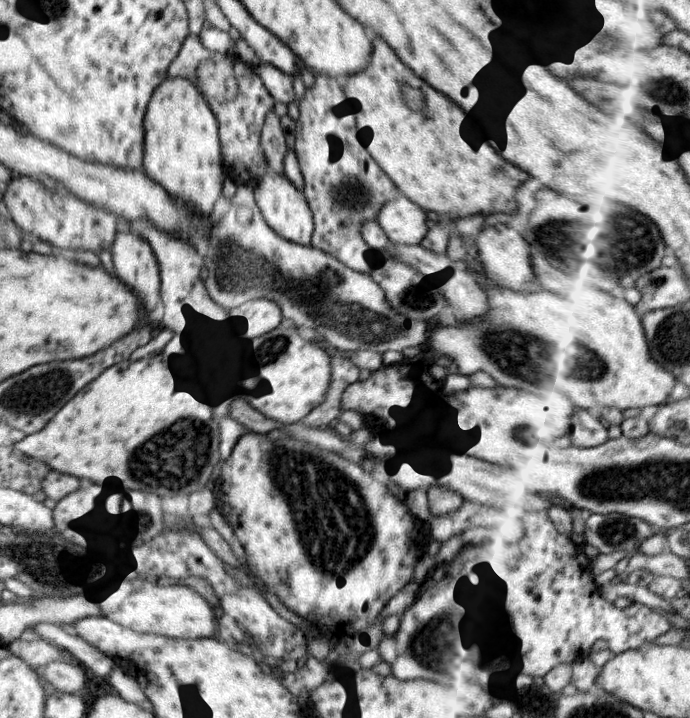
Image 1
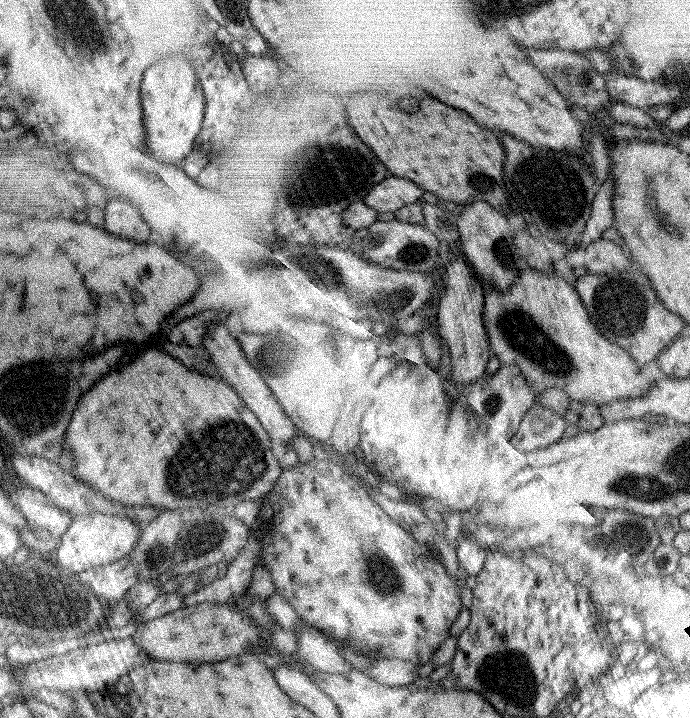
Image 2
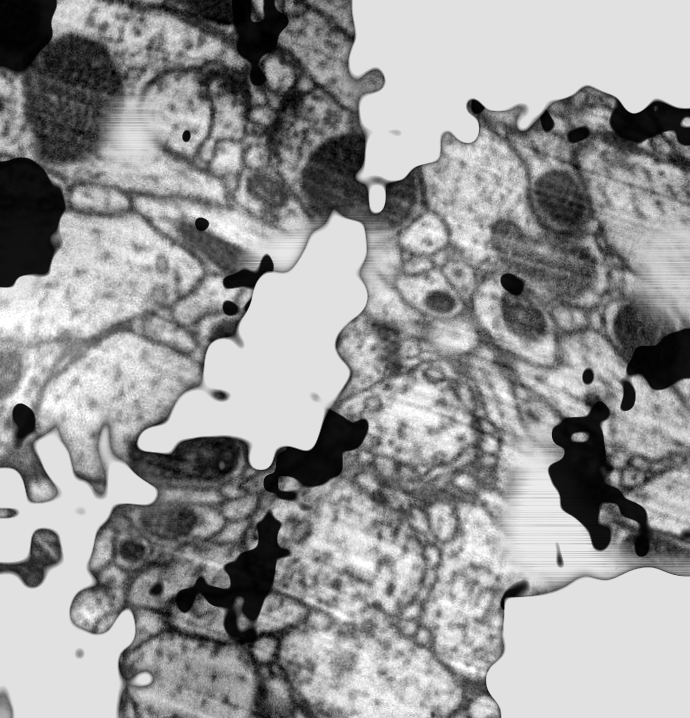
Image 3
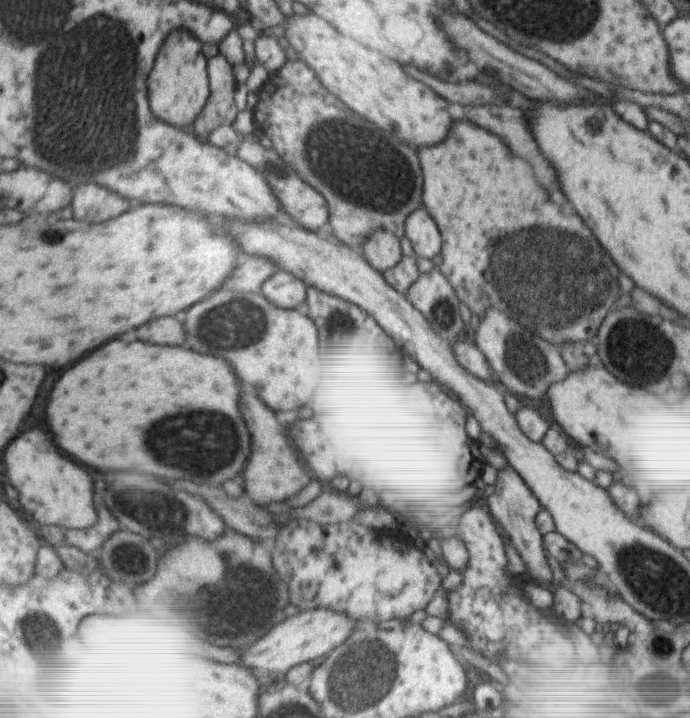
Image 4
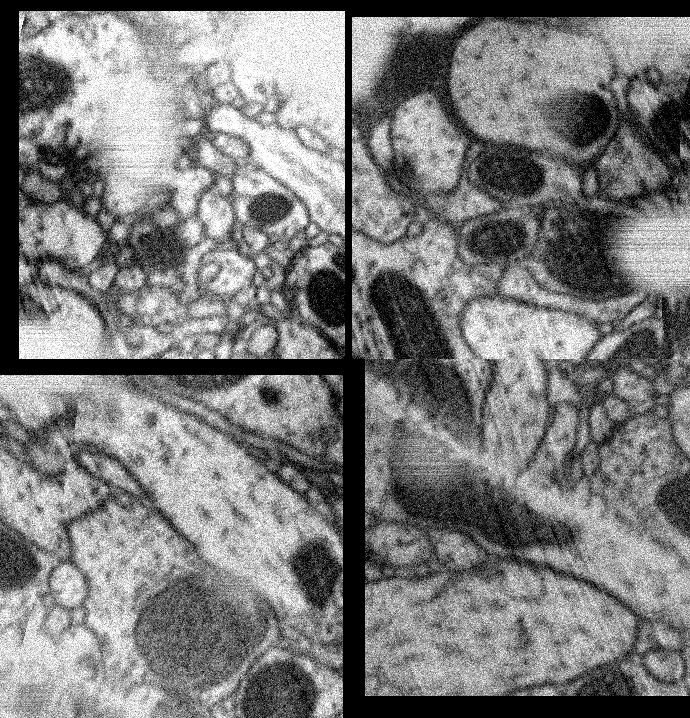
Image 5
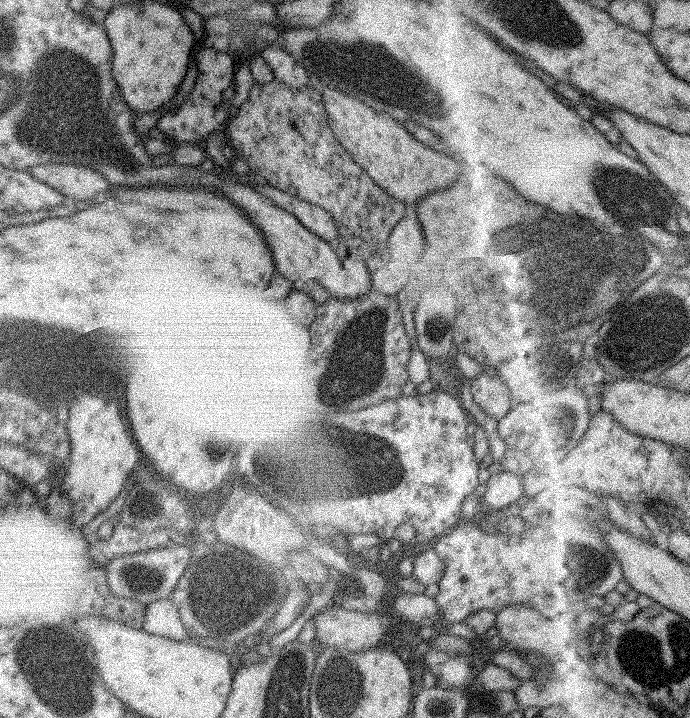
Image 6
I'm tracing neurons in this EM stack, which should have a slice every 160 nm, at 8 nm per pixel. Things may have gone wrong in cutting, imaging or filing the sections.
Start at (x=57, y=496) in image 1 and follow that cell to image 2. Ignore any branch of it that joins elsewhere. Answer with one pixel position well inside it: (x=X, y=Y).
(x=37, y=509)

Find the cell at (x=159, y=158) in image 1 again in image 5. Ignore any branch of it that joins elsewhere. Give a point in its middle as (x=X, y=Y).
(x=517, y=418)

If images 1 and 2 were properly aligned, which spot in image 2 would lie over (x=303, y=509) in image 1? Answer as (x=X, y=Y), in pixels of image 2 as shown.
(x=340, y=531)

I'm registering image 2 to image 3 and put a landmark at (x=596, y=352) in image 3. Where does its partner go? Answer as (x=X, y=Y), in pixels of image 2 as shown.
(x=566, y=318)

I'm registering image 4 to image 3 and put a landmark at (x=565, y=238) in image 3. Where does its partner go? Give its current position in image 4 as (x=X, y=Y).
(x=564, y=244)

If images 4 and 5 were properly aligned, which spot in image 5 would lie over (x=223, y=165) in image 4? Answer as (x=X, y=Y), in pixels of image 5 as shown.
(x=589, y=532)

